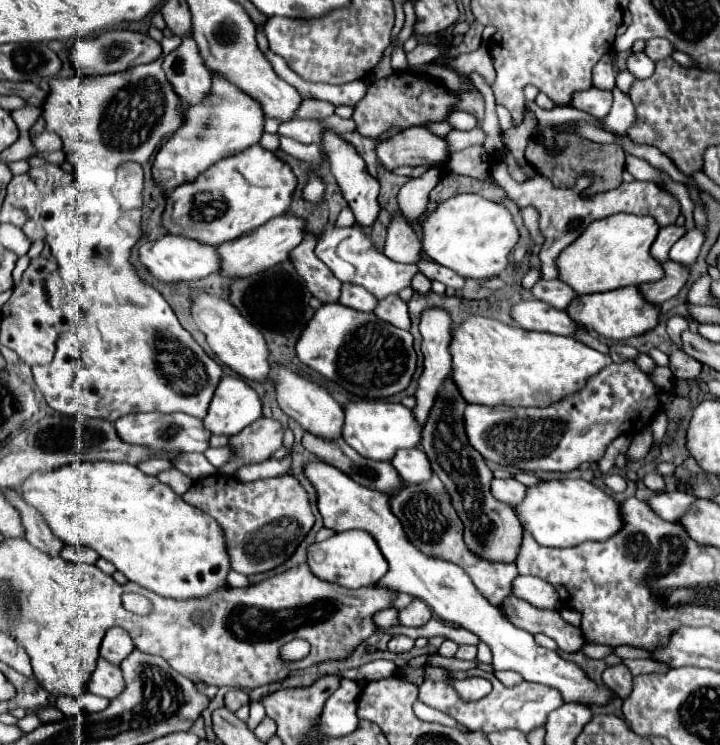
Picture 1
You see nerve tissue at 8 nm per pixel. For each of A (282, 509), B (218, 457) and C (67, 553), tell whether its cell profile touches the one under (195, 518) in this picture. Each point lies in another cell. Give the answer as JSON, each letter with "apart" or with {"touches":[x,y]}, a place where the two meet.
{"A":{"touches":[217,521]},"B":"apart","C":{"touches":[86,546]}}

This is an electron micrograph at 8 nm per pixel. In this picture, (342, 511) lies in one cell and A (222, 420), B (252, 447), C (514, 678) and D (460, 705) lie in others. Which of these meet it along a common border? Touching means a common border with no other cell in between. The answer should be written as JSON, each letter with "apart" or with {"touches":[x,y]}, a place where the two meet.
{"A":"apart","B":"apart","C":{"touches":[512,670]},"D":{"touches":[548,686]}}

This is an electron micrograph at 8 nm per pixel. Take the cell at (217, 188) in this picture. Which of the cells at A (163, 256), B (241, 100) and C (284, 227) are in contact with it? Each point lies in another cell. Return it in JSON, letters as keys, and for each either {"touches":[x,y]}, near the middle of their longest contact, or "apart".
{"A":{"touches":[193,239]},"B":{"touches":[210,166]},"C":{"touches":[251,230]}}

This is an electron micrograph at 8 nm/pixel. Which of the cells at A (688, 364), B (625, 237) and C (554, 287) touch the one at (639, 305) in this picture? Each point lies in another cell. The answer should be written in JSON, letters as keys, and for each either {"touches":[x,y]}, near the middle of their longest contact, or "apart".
{"A":"apart","B":{"touches":[607,290]},"C":{"touches":[569,302]}}

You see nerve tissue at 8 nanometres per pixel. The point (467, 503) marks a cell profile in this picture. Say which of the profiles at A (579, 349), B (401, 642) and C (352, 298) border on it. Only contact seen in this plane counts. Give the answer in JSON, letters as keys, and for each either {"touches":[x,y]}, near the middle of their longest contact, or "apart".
{"A":{"touches":[459,388]},"B":"apart","C":"apart"}

